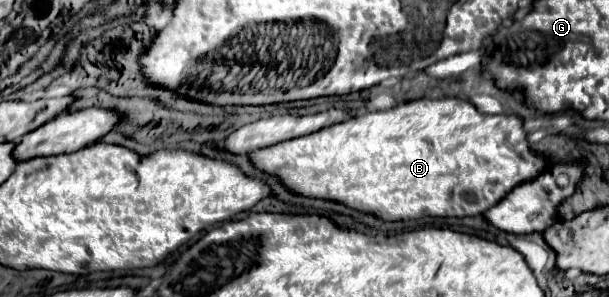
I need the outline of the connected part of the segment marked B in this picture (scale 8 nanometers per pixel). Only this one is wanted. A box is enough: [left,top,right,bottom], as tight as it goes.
[249,98,545,222]

